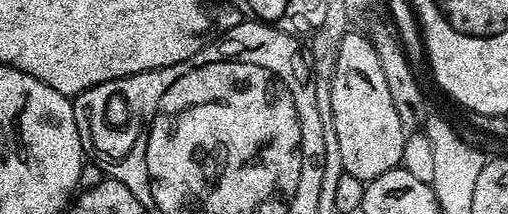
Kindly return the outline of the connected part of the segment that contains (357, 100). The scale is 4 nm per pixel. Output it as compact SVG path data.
M357 31L346 33L344 43L340 43L336 79L332 79L332 123L336 123L345 172L356 179L369 183L403 164L407 130L402 128L396 107L392 107L392 94L388 92L373 40L361 37Z

